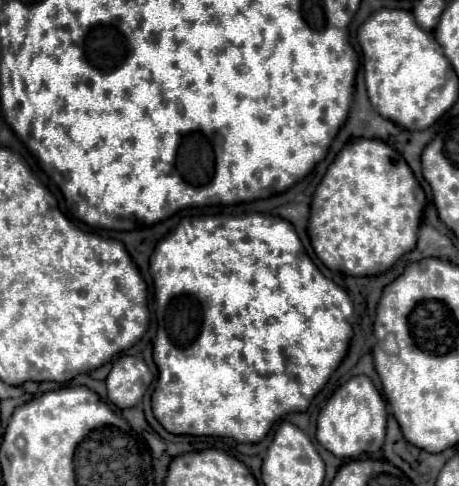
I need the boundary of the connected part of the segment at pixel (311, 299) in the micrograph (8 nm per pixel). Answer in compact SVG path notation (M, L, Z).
M248 213L240 216L204 215L184 218L154 249L150 257L150 273L154 279L158 321L158 341L154 343L158 385L154 389L156 393L152 393L152 409L162 427L174 435L212 435L230 437L240 443L258 443L260 439L264 439L278 417L292 411L306 411L312 397L324 387L332 371L340 365L348 352L352 337L352 327L348 321L354 314L348 293L318 271L314 261L304 251L294 225L276 215Z

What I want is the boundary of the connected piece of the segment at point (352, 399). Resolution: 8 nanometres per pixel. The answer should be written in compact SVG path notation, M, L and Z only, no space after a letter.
M366 375L352 377L334 391L316 421L318 443L336 457L354 459L362 453L374 453L382 447L386 435L386 403Z

